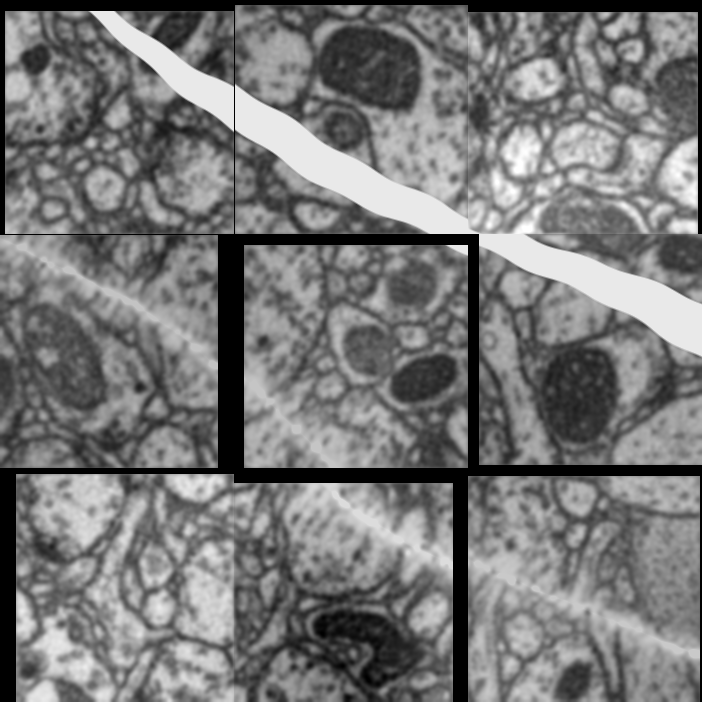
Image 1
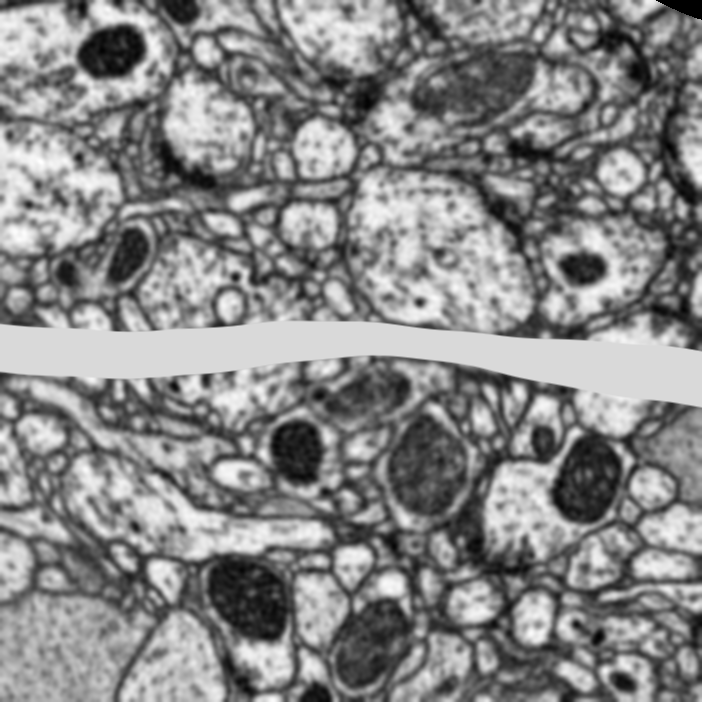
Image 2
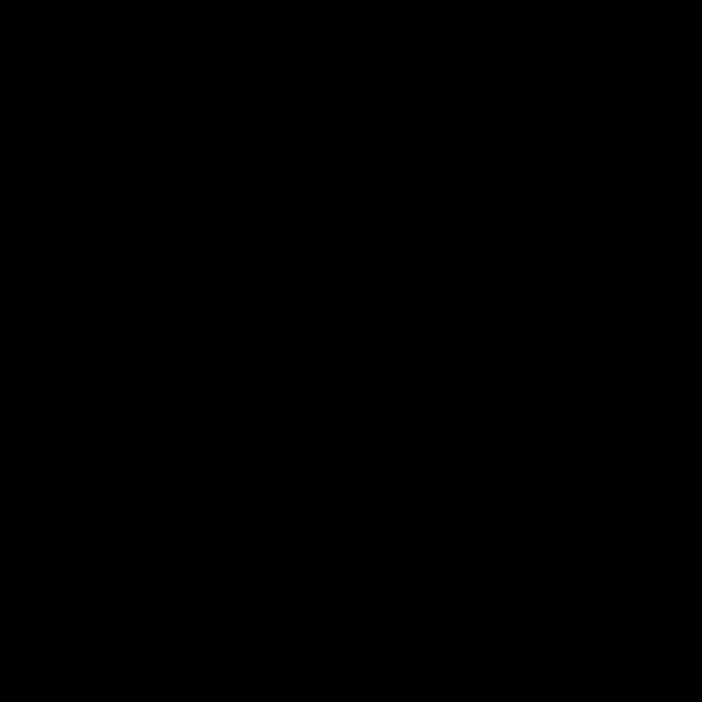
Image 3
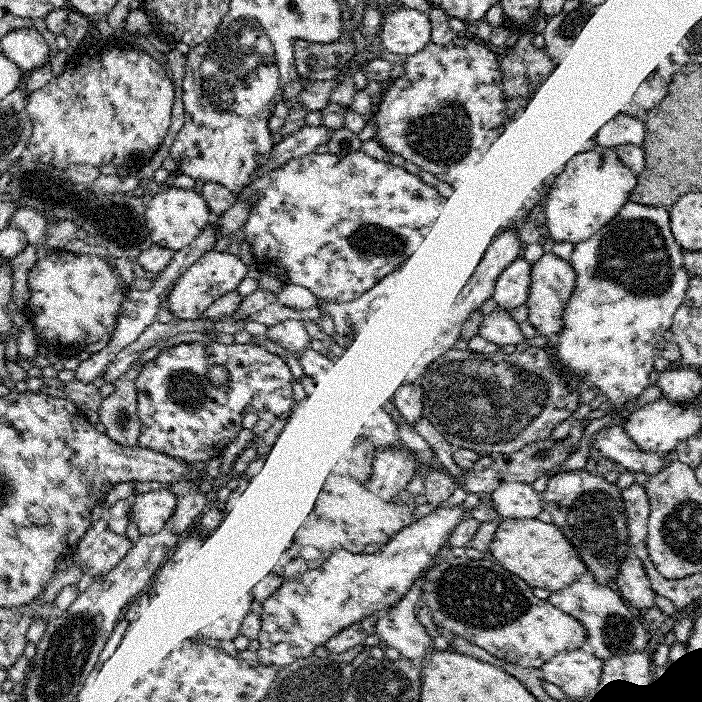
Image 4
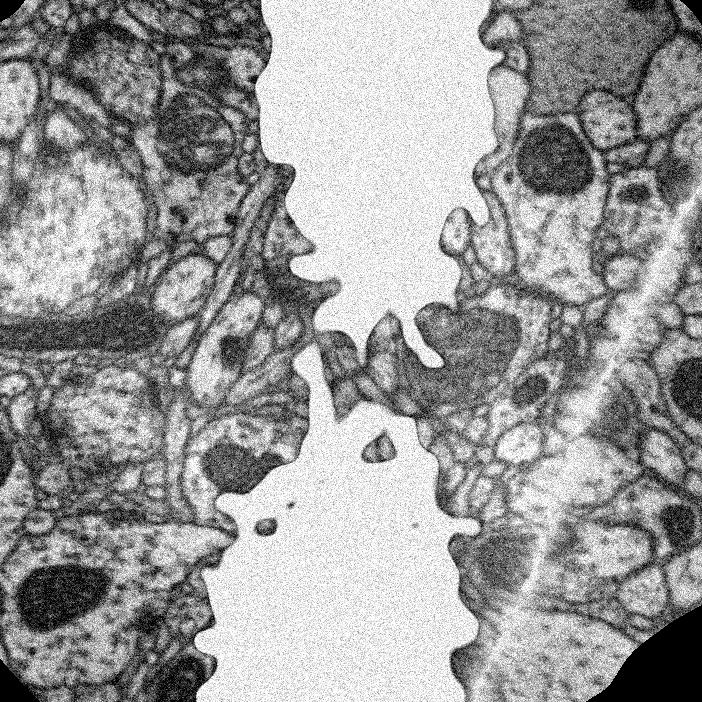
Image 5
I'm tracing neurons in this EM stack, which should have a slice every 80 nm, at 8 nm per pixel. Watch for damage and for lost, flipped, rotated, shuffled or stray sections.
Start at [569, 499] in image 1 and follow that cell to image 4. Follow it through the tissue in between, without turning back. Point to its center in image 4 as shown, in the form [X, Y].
[400, 629]

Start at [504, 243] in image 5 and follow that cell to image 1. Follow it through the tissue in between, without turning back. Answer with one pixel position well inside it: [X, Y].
[338, 138]

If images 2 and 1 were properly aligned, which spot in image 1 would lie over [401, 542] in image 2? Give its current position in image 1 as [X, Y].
[484, 256]

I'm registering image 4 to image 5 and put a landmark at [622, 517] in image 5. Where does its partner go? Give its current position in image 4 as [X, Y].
[572, 609]

